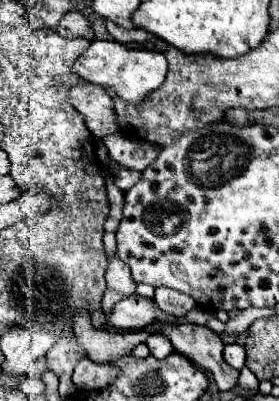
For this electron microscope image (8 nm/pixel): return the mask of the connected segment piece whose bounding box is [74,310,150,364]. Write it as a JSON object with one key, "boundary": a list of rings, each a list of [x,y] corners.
{"boundary":[[[86,310],[76,312],[74,320],[74,334],[84,352],[94,362],[114,362],[116,358],[130,352],[136,344],[144,342],[150,336],[150,330],[138,332],[106,332],[96,330],[90,322],[90,314]]]}

